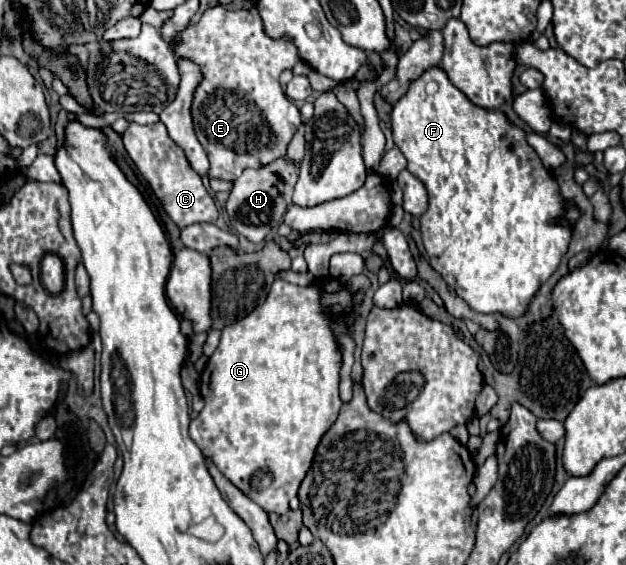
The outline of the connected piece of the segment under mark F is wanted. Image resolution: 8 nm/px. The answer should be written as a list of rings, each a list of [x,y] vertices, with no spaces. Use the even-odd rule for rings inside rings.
[[[432,66],[428,68],[420,78],[416,78],[408,92],[396,102],[392,104],[390,110],[390,124],[392,124],[392,136],[394,136],[394,144],[402,150],[402,154],[408,160],[408,170],[422,180],[422,184],[428,190],[428,210],[420,216],[420,232],[422,232],[422,242],[424,248],[430,256],[430,264],[432,268],[448,282],[448,286],[460,296],[464,298],[470,308],[474,308],[476,312],[500,312],[504,316],[520,316],[524,314],[526,304],[530,302],[530,298],[534,296],[534,292],[540,288],[540,284],[544,280],[548,280],[552,276],[552,272],[558,268],[560,260],[564,258],[568,244],[572,240],[572,226],[566,222],[564,214],[566,214],[566,198],[560,194],[560,186],[554,180],[554,176],[544,168],[542,160],[538,158],[538,154],[534,152],[534,148],[526,142],[526,132],[518,126],[514,126],[508,116],[504,112],[498,110],[486,110],[480,108],[476,104],[472,104],[446,76],[446,72],[440,66]]]

